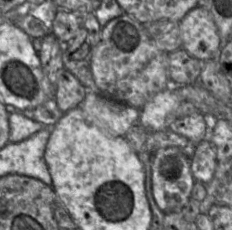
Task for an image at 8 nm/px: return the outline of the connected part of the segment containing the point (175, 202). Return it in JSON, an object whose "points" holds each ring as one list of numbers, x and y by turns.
{"points":[[161,148,152,156,152,195,164,213,182,210,191,197,194,181,190,158,179,148]]}

